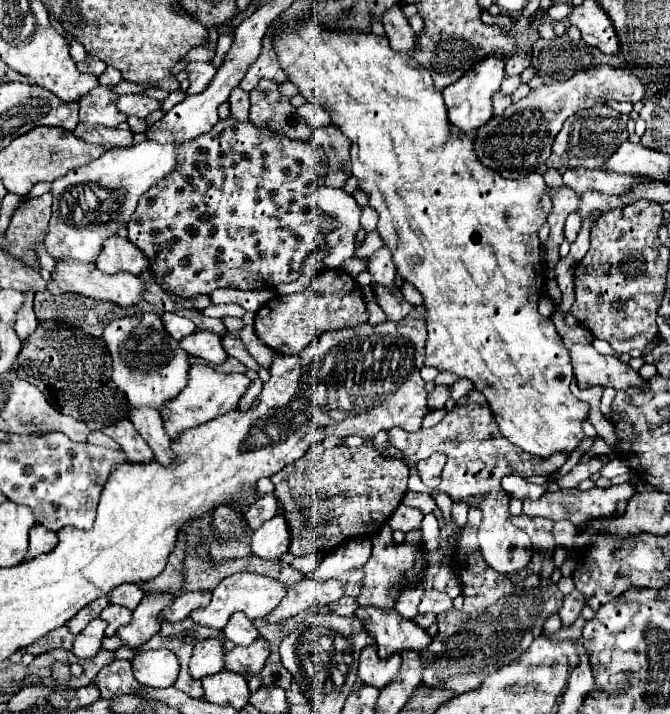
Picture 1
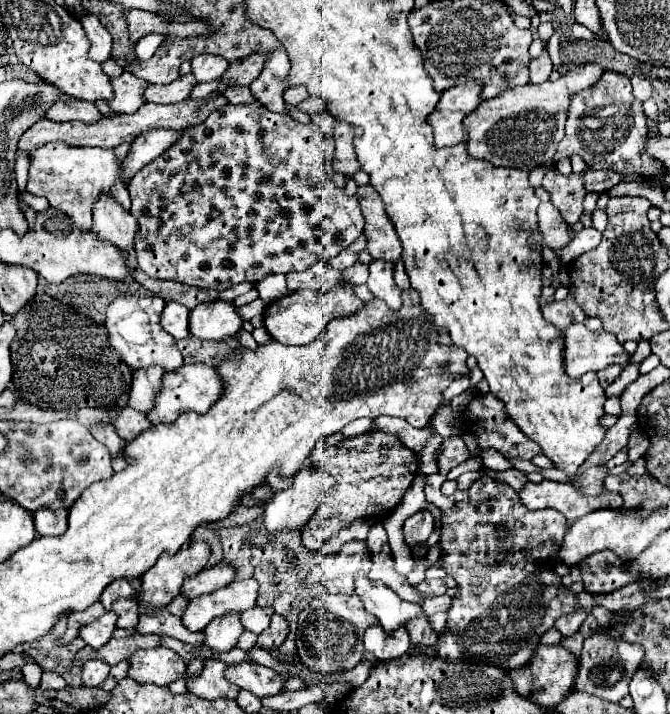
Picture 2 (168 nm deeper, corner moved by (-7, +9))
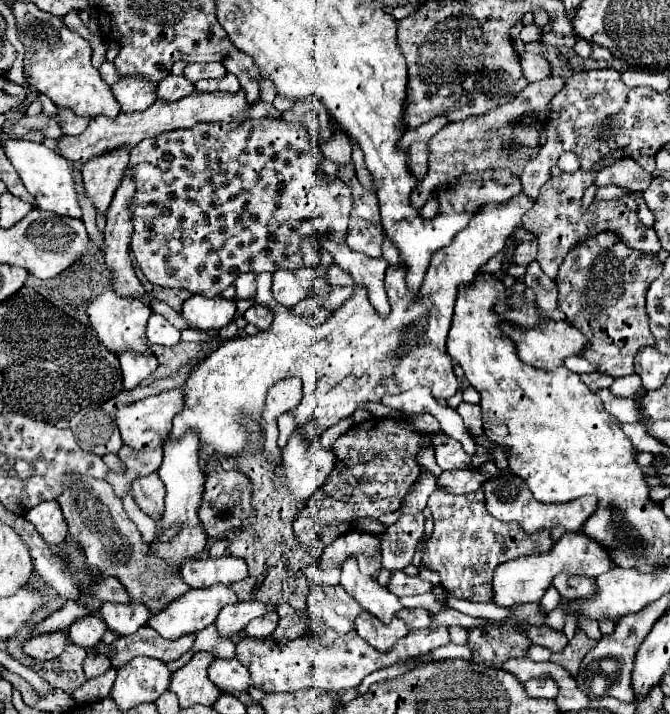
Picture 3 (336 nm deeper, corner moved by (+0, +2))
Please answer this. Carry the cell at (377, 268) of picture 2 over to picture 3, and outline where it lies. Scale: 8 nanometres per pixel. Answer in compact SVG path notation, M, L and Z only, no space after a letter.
M320 240L314 246L316 250L330 252L334 256L334 264L338 264L344 272L348 272L356 286L368 290L368 300L380 312L380 316L388 316L390 304L384 288L388 262L384 258L362 256L360 252L352 252L346 244L338 244L332 240Z

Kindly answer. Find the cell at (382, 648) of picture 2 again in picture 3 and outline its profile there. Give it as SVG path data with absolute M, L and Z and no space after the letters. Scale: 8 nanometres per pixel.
M362 610L360 616L356 618L356 632L378 652L388 652L388 648L392 648L396 640L402 640L408 634L408 628L398 618L394 618L390 624L382 624L378 618Z

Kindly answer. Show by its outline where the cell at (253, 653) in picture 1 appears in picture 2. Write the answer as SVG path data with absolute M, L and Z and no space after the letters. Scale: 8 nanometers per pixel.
M275 613L275 615L271 617L271 627L259 635L257 647L275 649L275 647L279 647L279 645L285 641L287 633L289 633L289 623L285 621L283 615L277 615L277 613Z

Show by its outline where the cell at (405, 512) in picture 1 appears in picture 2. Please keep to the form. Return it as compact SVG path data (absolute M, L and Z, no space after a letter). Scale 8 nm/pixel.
M425 509L425 511L417 511L415 515L411 515L405 521L405 543L413 549L415 545L421 545L427 541L427 537L431 535L435 523L433 523L433 515Z

